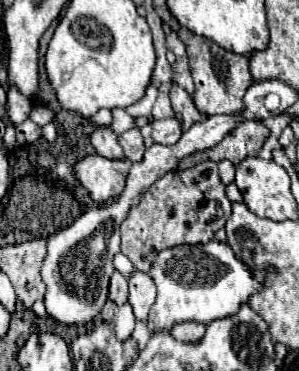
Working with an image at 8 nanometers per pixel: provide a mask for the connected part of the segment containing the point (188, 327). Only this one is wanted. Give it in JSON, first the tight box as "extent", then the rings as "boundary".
{"extent":[171,322,205,342],"boundary":[[[181,322],[171,328],[171,336],[183,342],[195,342],[203,336],[203,332],[205,332],[205,324],[199,322]]]}

